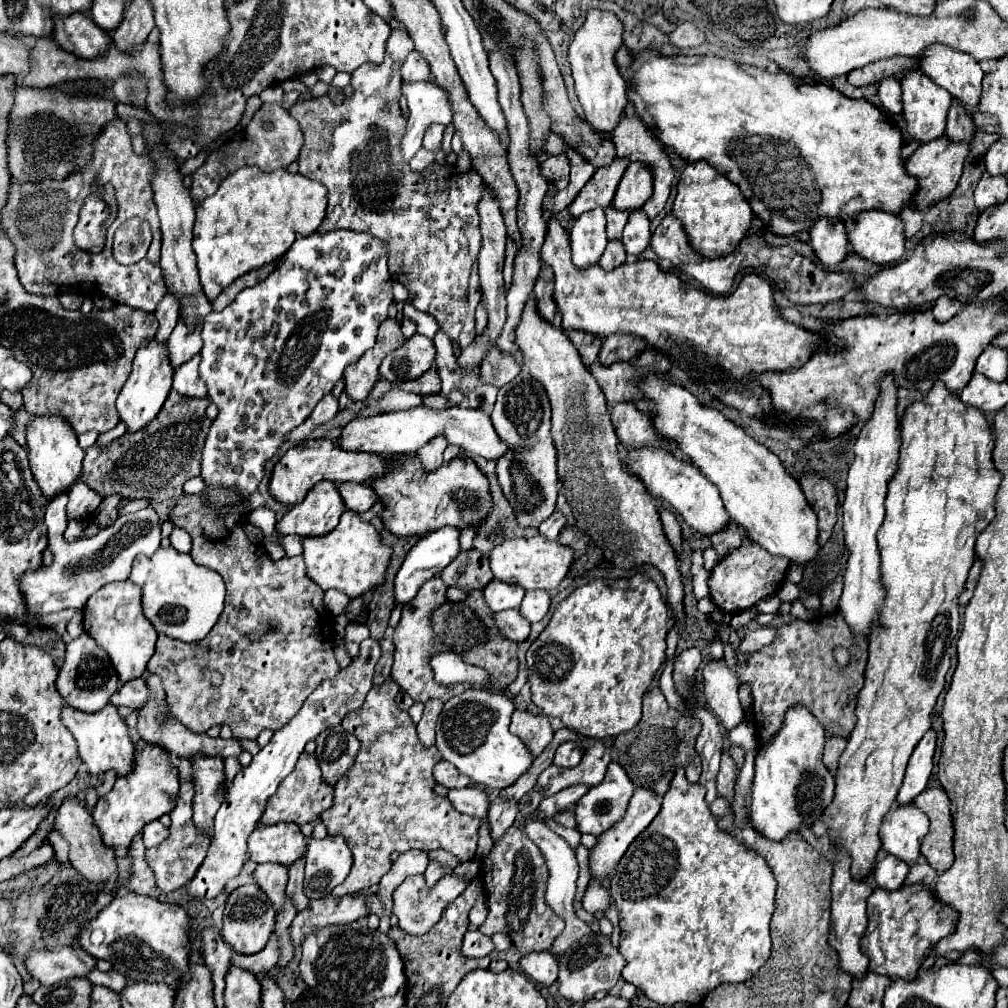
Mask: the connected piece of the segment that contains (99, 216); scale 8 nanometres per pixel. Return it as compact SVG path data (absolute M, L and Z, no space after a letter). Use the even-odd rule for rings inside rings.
M96 190L88 196L80 210L80 220L74 230L76 244L88 252L102 252L106 242L104 222L110 216L110 208L102 200L102 190Z

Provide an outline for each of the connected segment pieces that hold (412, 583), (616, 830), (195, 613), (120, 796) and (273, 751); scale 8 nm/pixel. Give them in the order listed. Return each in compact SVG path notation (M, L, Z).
M440 528L432 534L426 534L420 538L420 542L408 552L398 576L396 576L396 582L394 582L394 602L396 606L404 606L408 604L416 592L420 590L420 586L430 580L432 576L436 576L440 570L444 570L450 560L454 560L460 552L460 530L458 528Z
M636 788L636 792L634 792L634 796L632 796L632 800L630 800L630 808L628 808L624 820L618 822L610 832L604 832L604 834L598 838L596 848L590 850L590 872L592 872L592 876L596 876L596 878L602 882L608 874L612 874L612 868L614 868L614 866L618 864L618 860L624 856L624 852L628 850L628 846L634 842L634 838L636 838L642 830L646 830L646 828L650 826L650 822L658 816L660 804L662 804L662 800L660 800L660 796L658 796L654 790L650 790L650 788Z
M158 548L152 556L136 556L130 580L142 588L142 606L154 628L182 642L198 642L206 638L218 622L224 608L224 582L218 572L194 564L190 554L170 548Z
M142 744L134 752L134 770L128 776L118 776L114 788L102 796L94 808L94 822L98 824L106 846L130 846L132 838L144 830L144 826L164 814L170 814L176 806L180 788L178 768L172 764L170 754L158 744Z
M374 638L364 640L360 644L360 656L356 660L352 660L352 664L348 668L340 670L338 676L334 676L330 680L324 680L308 696L302 710L290 720L290 724L286 724L284 728L274 732L272 740L252 758L250 766L242 768L236 774L236 778L232 780L230 790L228 790L228 800L216 812L214 838L210 842L208 856L202 862L200 870L196 872L194 880L190 880L190 884L188 884L188 894L190 896L194 896L194 898L216 898L222 892L222 888L226 886L226 882L230 878L238 876L238 872L242 870L242 866L248 858L246 840L248 840L250 832L258 826L258 820L264 814L268 798L274 796L274 792L278 790L284 776L288 776L294 770L298 756L302 754L304 746L310 740L314 740L326 728L332 728L332 726L340 724L342 718L348 712L354 712L362 706L366 694L372 688L372 676L374 676L374 666L376 666L378 658L380 658L380 644Z

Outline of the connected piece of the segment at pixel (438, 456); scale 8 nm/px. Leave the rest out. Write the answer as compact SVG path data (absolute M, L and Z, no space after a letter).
M438 434L436 438L432 438L428 444L424 444L416 456L418 460L424 464L426 470L436 470L440 464L442 464L442 454L444 454L444 448L448 446L446 442L446 436L444 434Z

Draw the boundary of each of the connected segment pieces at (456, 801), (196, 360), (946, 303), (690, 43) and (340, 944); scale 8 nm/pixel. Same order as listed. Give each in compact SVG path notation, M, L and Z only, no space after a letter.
M478 786L450 790L448 800L462 814L470 814L470 816L476 816L480 820L484 820L488 816L488 794Z
M194 356L192 360L188 360L186 364L180 364L176 368L172 388L178 394L190 396L190 398L202 398L202 396L206 396L206 384L198 376L198 364L200 364L200 356Z
M940 296L940 298L934 302L934 306L932 306L932 314L934 314L934 318L936 318L938 322L946 322L946 320L950 320L952 316L956 316L962 308L964 308L964 304L962 304L960 300Z
M684 22L680 24L672 34L670 34L670 42L678 48L694 48L694 46L700 46L702 42L706 40L704 32L700 32L696 28L696 24L692 22Z
M366 920L322 928L302 942L300 976L326 1000L374 1004L384 996L396 996L406 986L404 960L396 944L380 930L370 930Z

